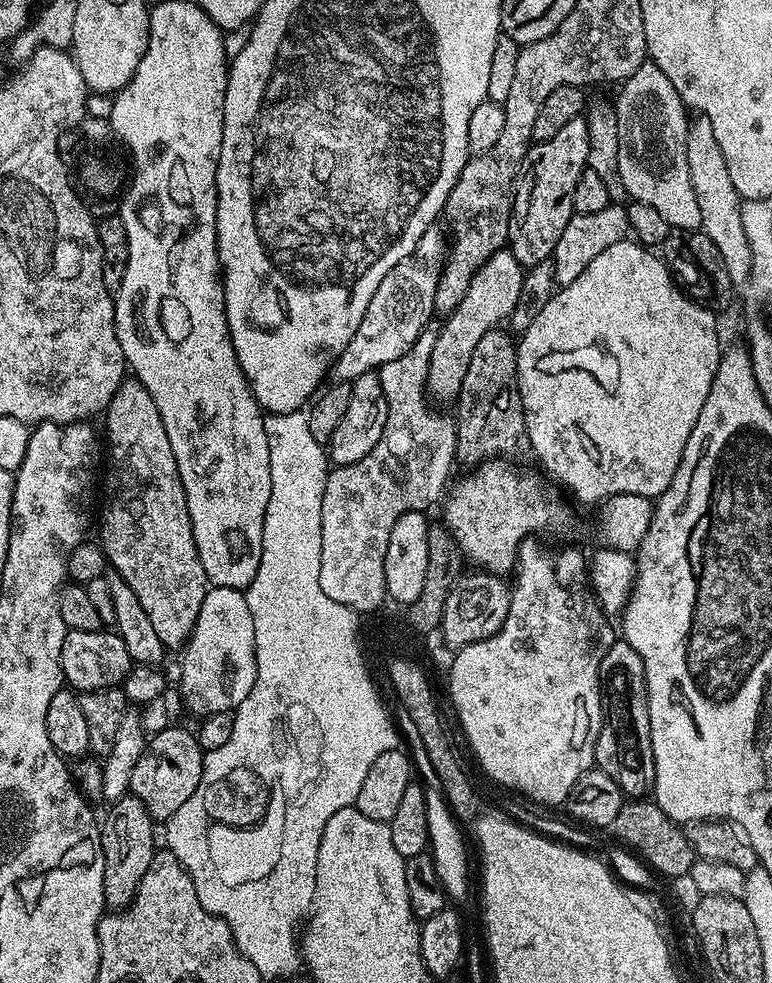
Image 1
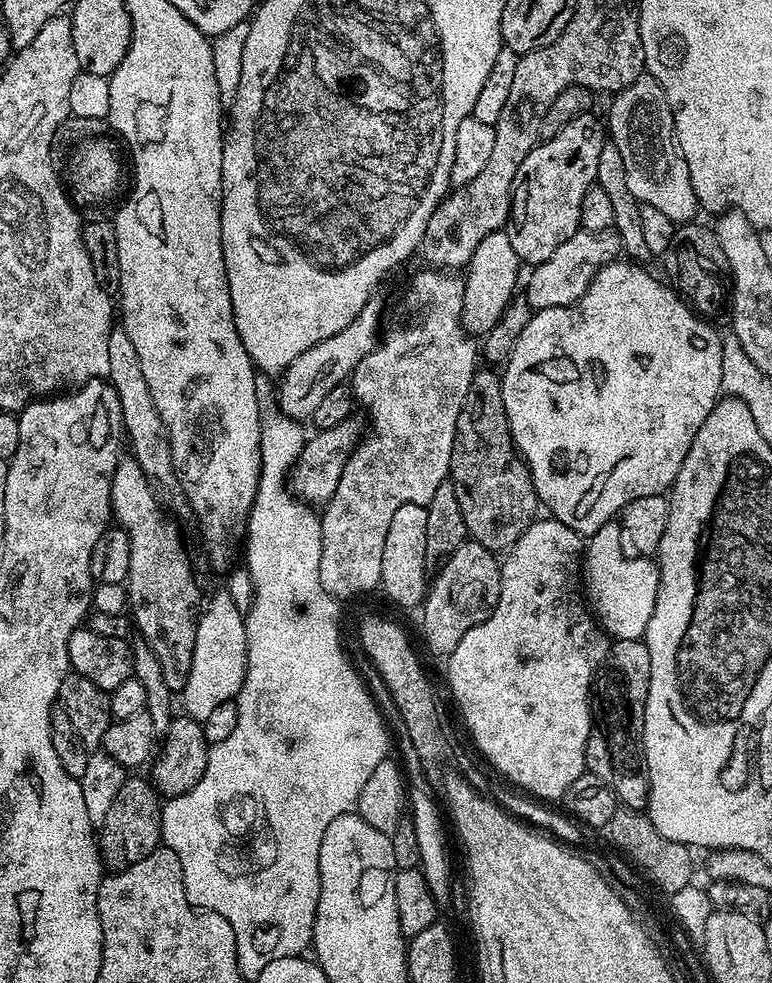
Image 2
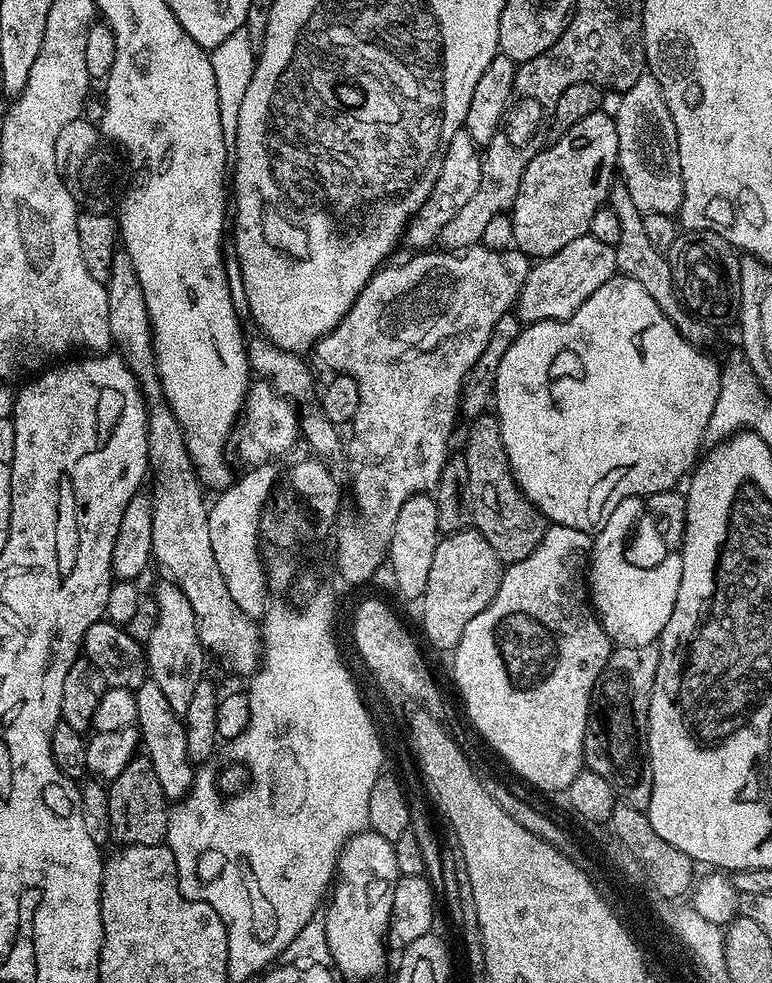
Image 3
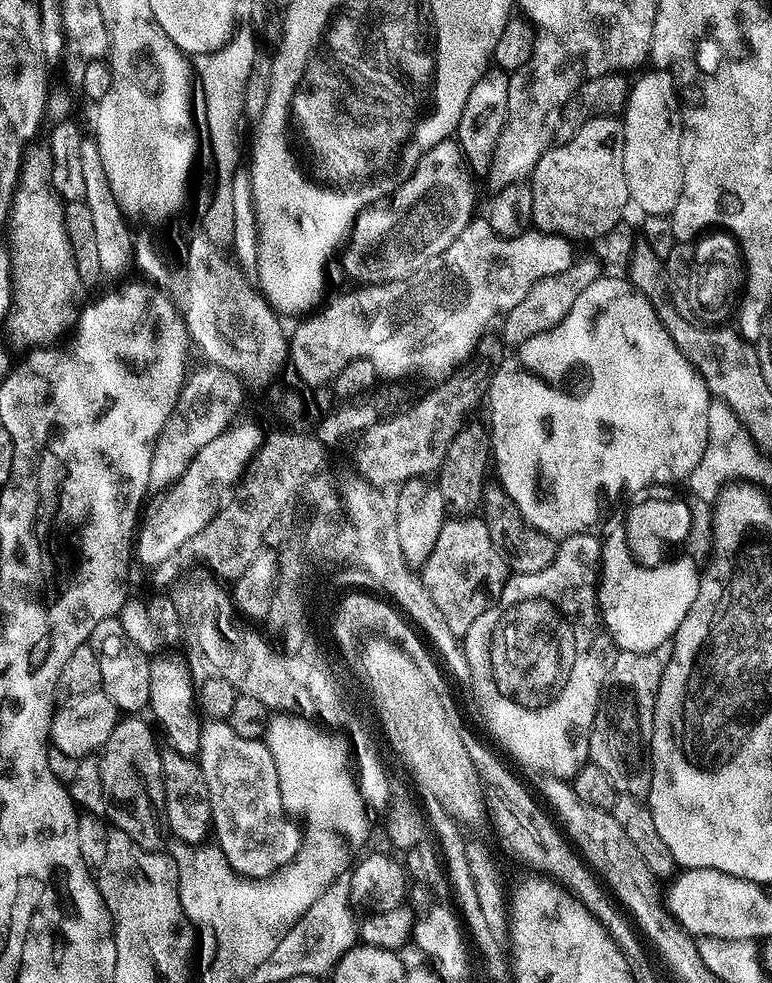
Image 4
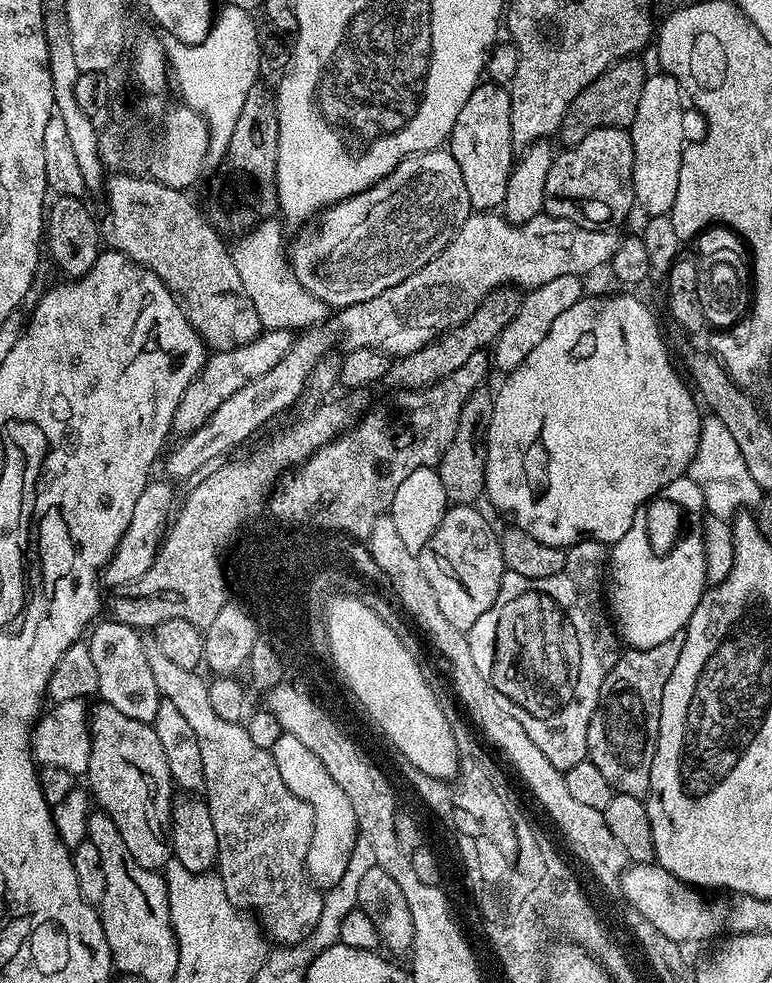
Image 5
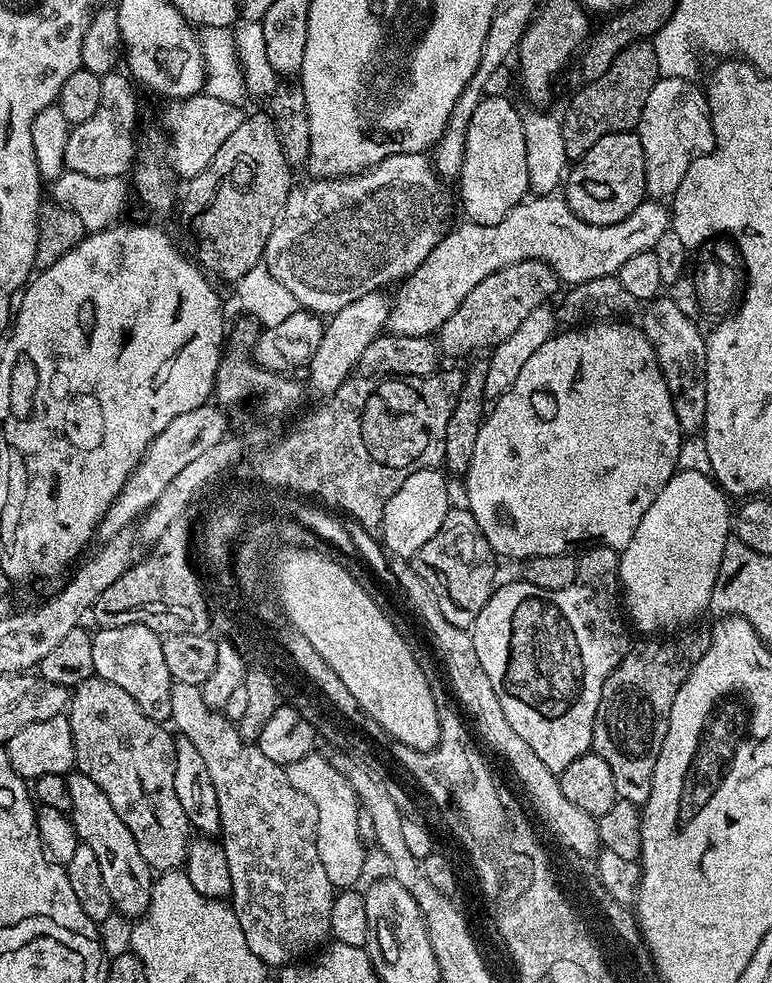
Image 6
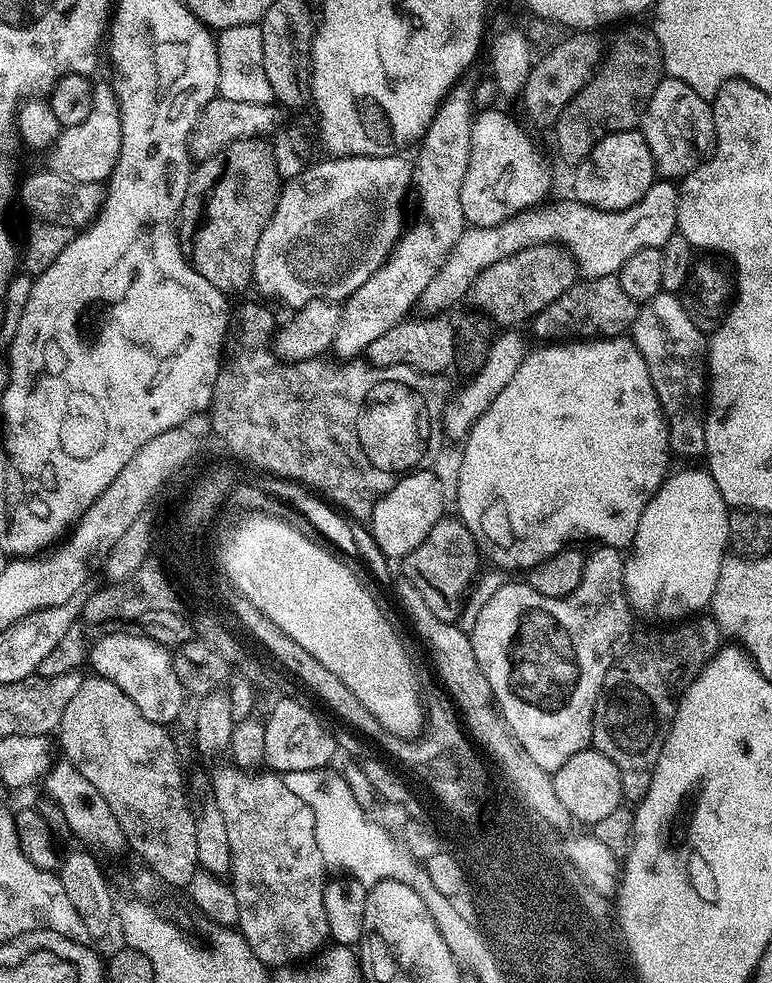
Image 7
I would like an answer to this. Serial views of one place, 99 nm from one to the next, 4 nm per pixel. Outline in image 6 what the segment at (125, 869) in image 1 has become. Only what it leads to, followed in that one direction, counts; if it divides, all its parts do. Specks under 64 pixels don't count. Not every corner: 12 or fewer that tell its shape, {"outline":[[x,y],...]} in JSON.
{"outline":[[97,675],[71,693],[75,767],[157,873],[190,825],[176,741]]}

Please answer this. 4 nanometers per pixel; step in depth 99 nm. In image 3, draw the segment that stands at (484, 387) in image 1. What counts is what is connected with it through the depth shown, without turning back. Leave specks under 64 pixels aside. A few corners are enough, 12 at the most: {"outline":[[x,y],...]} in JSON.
{"outline":[[495,415],[462,455],[471,527],[510,565],[546,521],[516,485]]}

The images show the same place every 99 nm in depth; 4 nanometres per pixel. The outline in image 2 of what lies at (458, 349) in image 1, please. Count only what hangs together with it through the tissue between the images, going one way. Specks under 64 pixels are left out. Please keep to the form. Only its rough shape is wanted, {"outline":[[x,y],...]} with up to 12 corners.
{"outline":[[507,231],[478,242],[460,321],[487,334],[517,295],[522,261]]}

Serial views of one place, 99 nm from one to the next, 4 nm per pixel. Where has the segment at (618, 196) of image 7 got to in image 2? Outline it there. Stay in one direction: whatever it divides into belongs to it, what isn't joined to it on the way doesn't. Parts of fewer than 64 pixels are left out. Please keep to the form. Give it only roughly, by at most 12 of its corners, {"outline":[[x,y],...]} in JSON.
{"outline":[[587,112],[522,158],[506,225],[546,262],[581,231],[606,124]]}

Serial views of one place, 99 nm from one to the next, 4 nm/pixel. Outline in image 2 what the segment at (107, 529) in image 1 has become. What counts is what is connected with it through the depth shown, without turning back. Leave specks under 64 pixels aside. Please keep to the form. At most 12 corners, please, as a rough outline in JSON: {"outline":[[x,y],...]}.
{"outline":[[135,458],[112,479],[130,616],[166,686],[190,675],[202,598]]}

